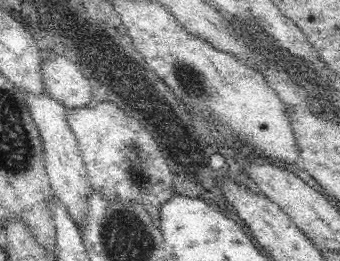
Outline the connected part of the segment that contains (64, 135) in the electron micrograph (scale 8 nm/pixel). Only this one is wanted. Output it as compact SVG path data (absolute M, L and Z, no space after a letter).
M23 91L23 94L27 98L29 112L31 112L35 125L39 128L39 134L41 134L41 140L44 144L45 163L47 163L45 167L52 187L52 195L67 207L67 212L77 227L83 227L83 219L86 218L89 210L87 199L94 189L90 184L75 135L67 123L69 109L53 99L46 91L43 95L33 95L28 91Z

